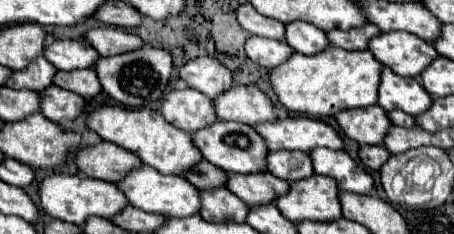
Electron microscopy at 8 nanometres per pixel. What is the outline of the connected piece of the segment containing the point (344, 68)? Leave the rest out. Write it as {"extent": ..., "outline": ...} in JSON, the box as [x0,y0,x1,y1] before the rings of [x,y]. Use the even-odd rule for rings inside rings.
{"extent":[268,45,382,117],"outline":[[[328,45],[318,55],[292,53],[286,63],[268,71],[270,87],[278,101],[294,113],[306,113],[310,117],[328,117],[344,109],[370,107],[378,101],[382,65],[370,51],[346,51]]]}

